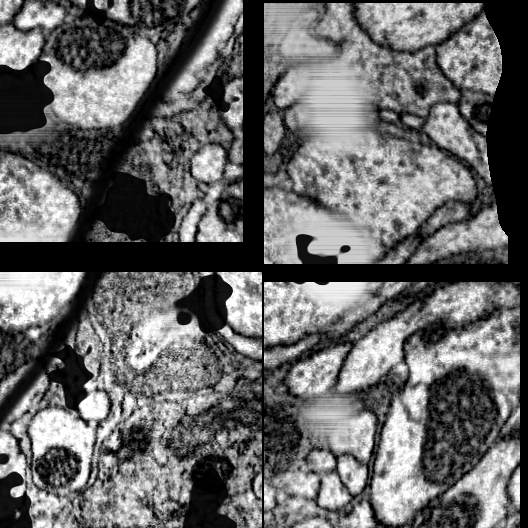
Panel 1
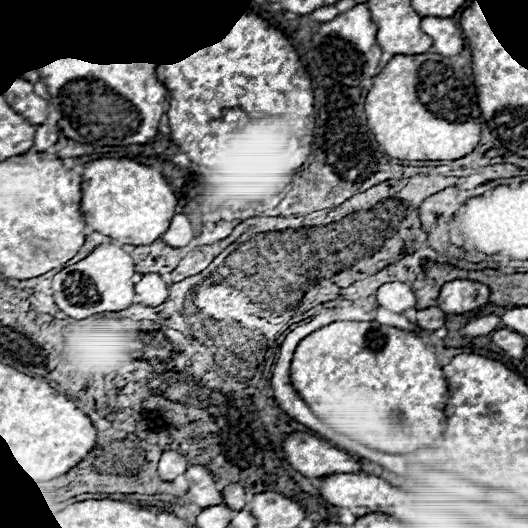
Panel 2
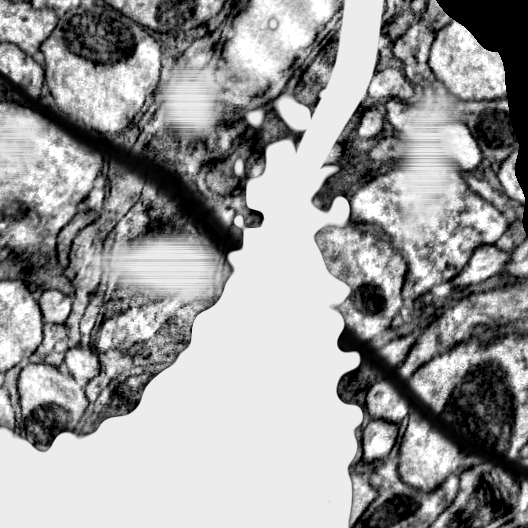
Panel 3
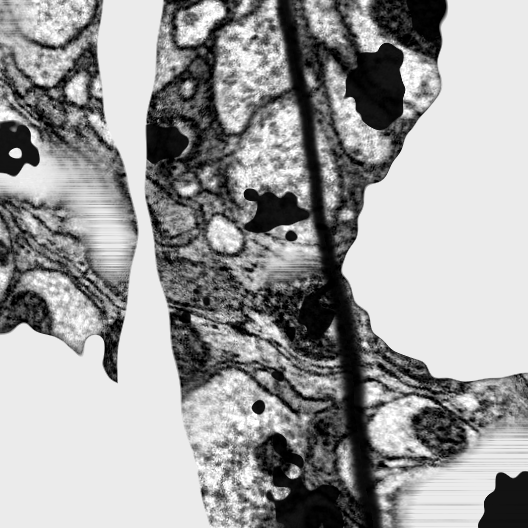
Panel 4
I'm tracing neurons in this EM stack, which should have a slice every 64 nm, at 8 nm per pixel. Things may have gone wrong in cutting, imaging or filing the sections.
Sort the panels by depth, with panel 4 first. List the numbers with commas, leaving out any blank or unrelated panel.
4, 3, 2, 1

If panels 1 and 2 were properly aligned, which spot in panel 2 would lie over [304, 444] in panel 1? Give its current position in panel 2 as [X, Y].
[236, 477]

